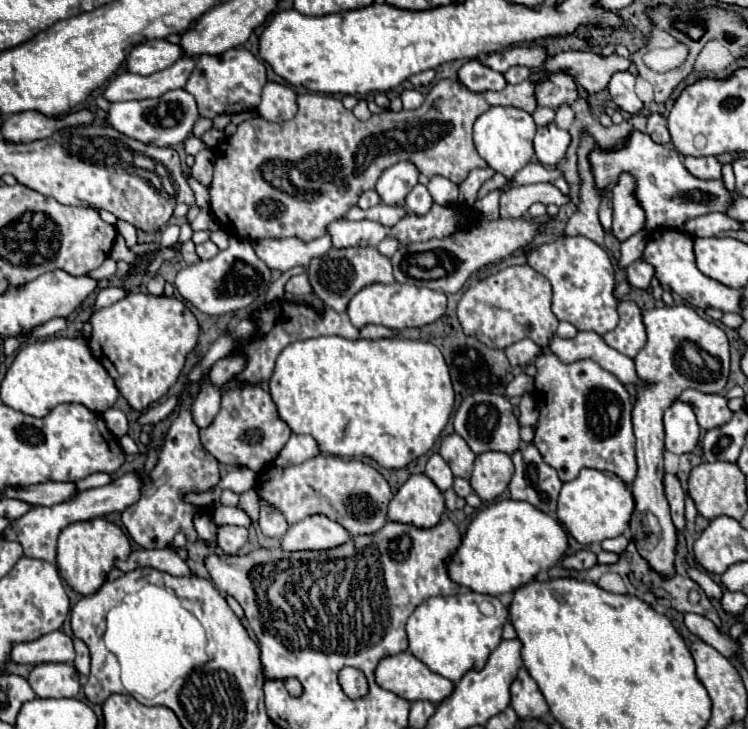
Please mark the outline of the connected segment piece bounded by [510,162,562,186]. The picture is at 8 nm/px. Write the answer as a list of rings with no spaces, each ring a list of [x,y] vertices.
[[[528,162],[516,176],[514,176],[514,184],[510,182],[510,186],[522,186],[522,184],[538,184],[538,182],[554,182],[556,178],[560,178],[562,172],[552,168],[544,168],[538,162]]]

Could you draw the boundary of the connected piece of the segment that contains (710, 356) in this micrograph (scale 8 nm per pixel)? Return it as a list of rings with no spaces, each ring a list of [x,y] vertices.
[[[660,306],[644,312],[644,326],[648,332],[648,344],[634,358],[636,372],[644,380],[638,390],[638,400],[632,410],[634,436],[636,436],[636,464],[638,474],[632,482],[632,494],[636,500],[636,520],[644,512],[652,512],[660,524],[658,544],[646,546],[644,536],[638,534],[638,552],[656,568],[656,572],[672,572],[674,568],[674,548],[676,548],[676,528],[670,518],[670,508],[664,496],[664,410],[680,396],[686,388],[696,388],[706,394],[722,394],[730,374],[730,342],[720,326],[704,320],[690,306]]]

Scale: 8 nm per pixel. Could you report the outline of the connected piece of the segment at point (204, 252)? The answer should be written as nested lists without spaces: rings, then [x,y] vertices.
[[[208,240],[208,242],[204,242],[204,244],[198,244],[198,246],[196,246],[196,252],[198,252],[198,256],[200,256],[202,260],[210,260],[212,256],[218,254],[218,246]]]

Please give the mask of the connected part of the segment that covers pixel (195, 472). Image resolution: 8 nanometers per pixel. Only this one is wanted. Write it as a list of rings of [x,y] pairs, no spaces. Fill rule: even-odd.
[[[184,396],[182,410],[166,434],[166,448],[162,448],[158,454],[158,464],[142,484],[140,500],[122,512],[122,524],[128,530],[130,538],[142,548],[168,548],[178,532],[184,532],[188,542],[198,542],[193,516],[201,508],[185,502],[184,498],[188,492],[206,492],[214,488],[218,480],[218,460],[202,446],[198,428],[192,422],[190,398]],[[172,509],[176,509],[173,512],[176,516],[170,516]]]

